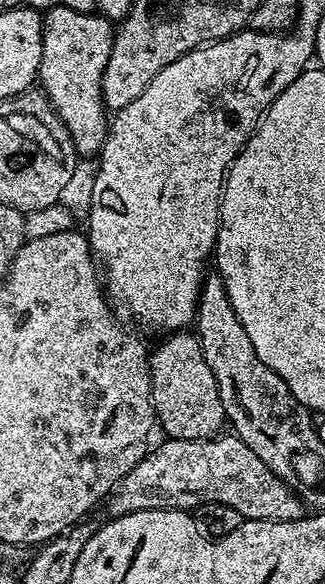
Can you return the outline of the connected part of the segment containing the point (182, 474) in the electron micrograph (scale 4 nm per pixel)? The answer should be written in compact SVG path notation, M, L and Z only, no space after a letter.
M223 433L218 437L209 439L173 439L170 437L162 440L164 443L159 448L148 450L145 458L119 483L106 500L107 515L128 515L138 511L170 511L172 509L194 509L203 503L220 503L233 505L237 513L243 515L244 520L268 519L269 521L289 521L301 519L305 514L305 504L294 491L291 491L245 441L241 441L234 433Z

